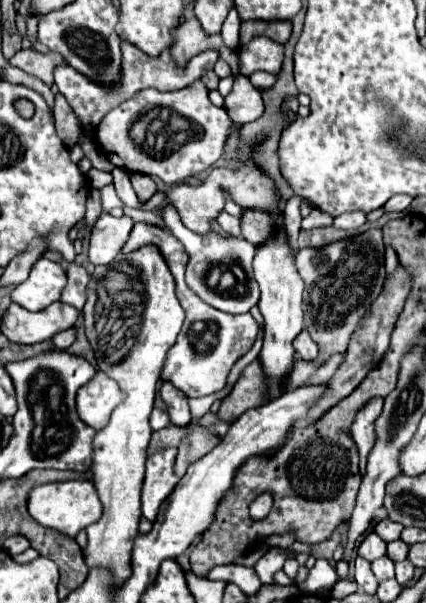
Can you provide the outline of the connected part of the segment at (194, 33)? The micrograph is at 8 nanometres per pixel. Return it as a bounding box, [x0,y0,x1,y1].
[171,18,239,74]

